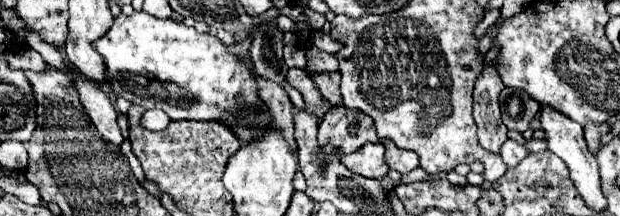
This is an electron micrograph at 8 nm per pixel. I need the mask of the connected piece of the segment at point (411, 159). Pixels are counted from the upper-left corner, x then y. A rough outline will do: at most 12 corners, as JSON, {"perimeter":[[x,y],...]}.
{"perimeter":[[388,138],[386,162],[406,174],[418,166],[418,154],[394,146]]}

